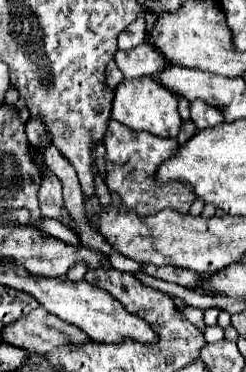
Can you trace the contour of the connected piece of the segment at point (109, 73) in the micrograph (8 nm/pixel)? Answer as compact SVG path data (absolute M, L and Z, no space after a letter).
M110 61L110 63L108 63L108 69L106 69L106 87L108 87L108 89L114 89L120 79L124 79L124 75L116 69L116 63Z

